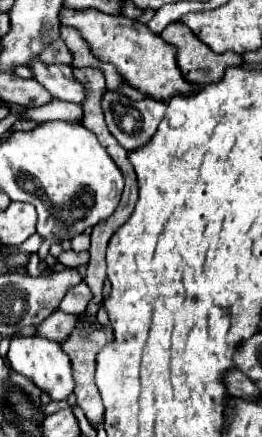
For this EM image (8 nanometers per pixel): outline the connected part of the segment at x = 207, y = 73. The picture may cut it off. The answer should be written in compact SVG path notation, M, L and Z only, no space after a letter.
M181 22L169 24L161 32L161 38L177 48L177 66L191 84L193 82L197 84L217 82L223 76L225 68L243 64L243 58L239 54L233 54L233 52L215 54L213 50L209 50Z

